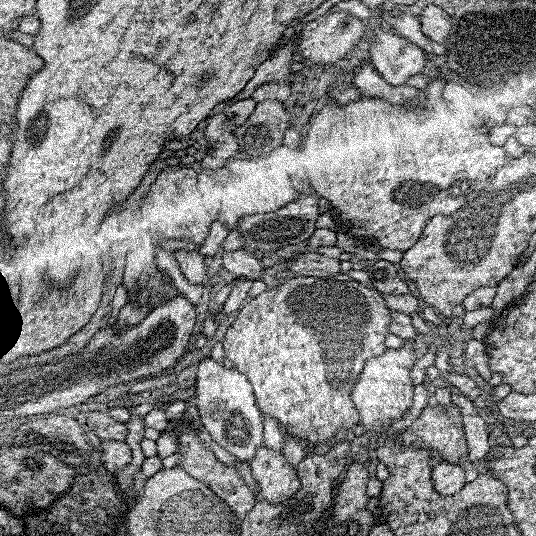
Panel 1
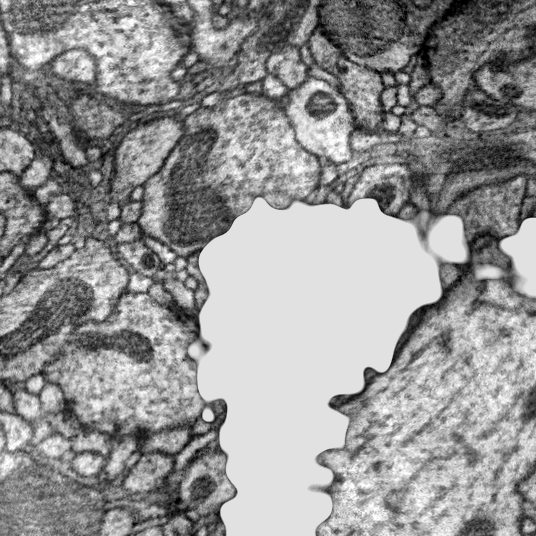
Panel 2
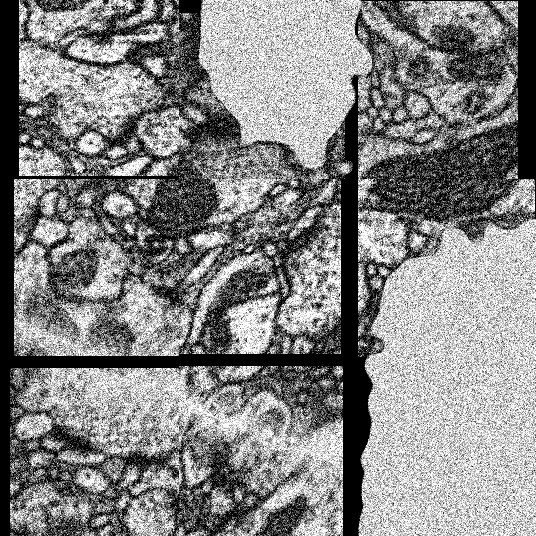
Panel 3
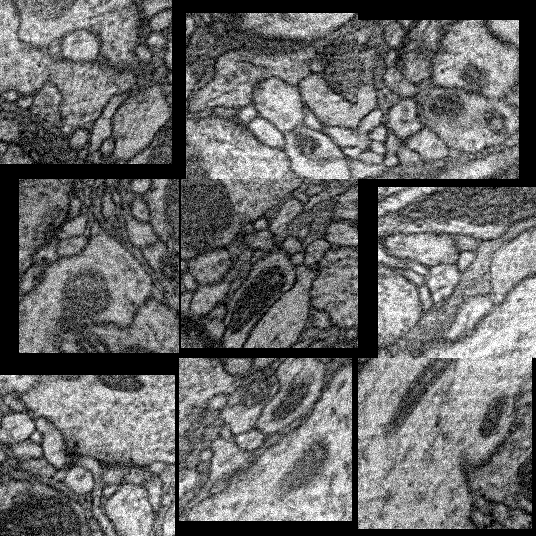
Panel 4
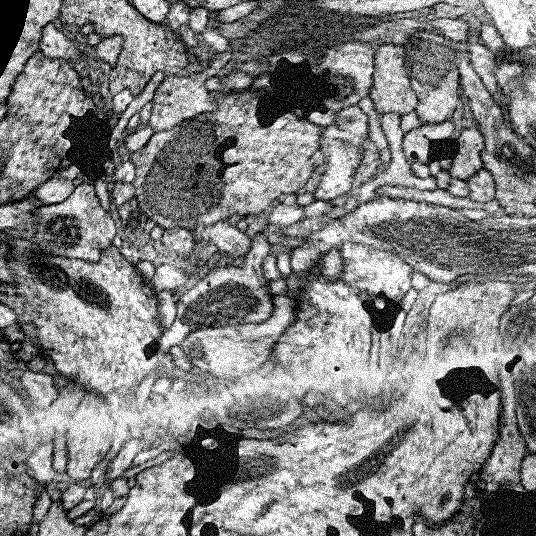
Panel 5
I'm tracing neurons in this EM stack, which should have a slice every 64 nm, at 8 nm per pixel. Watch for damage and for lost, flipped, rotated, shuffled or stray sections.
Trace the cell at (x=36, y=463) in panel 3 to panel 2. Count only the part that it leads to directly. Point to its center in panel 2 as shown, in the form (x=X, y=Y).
(x=55, y=446)

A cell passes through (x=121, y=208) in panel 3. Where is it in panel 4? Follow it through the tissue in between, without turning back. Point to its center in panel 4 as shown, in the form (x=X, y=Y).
(x=140, y=212)

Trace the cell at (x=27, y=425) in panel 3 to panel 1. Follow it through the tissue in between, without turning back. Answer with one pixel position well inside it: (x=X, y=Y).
(x=529, y=134)

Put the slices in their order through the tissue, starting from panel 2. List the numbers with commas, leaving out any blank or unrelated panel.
2, 1, 4, 5, 3

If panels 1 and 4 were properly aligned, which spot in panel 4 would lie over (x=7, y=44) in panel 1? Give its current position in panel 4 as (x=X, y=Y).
(x=506, y=502)

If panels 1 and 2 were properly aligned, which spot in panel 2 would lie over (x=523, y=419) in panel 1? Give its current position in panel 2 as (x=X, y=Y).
(x=6, y=137)

